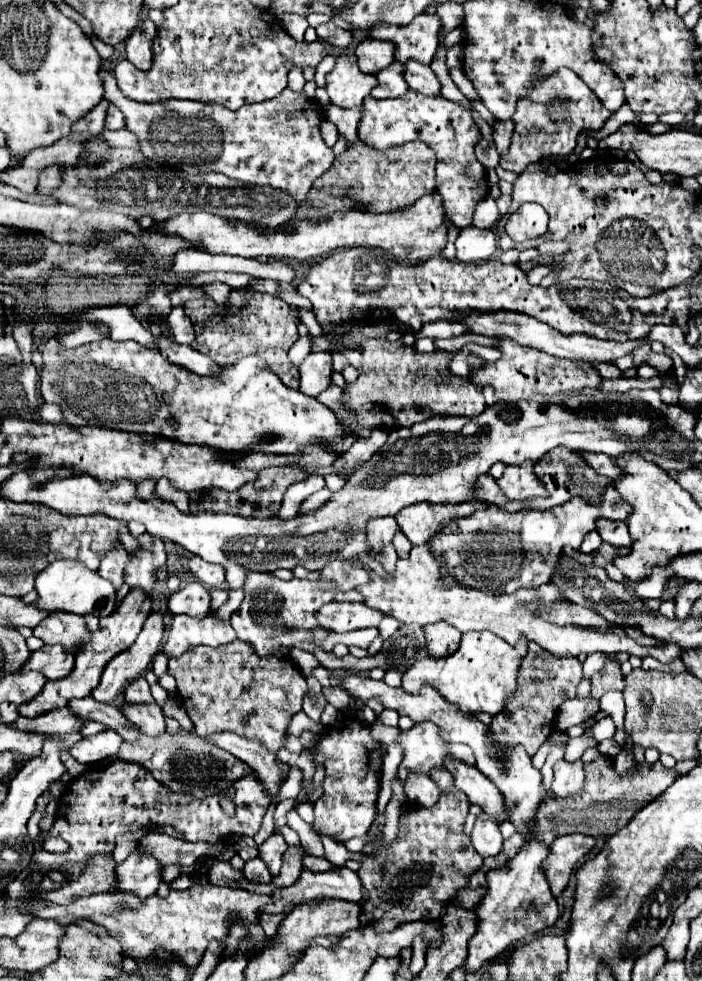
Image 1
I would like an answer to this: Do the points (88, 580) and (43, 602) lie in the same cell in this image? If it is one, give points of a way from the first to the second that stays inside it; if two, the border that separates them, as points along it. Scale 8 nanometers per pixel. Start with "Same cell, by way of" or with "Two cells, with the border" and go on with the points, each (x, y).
Same cell, by way of (66, 592)

